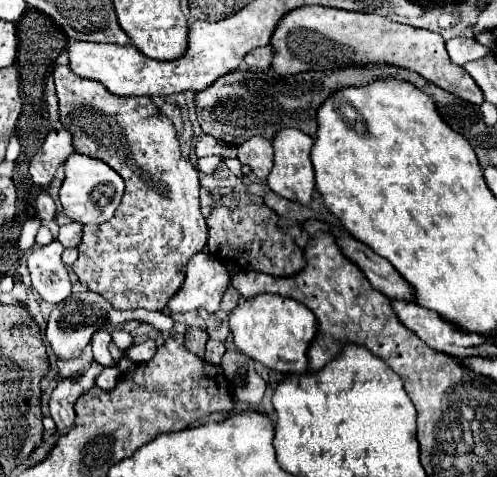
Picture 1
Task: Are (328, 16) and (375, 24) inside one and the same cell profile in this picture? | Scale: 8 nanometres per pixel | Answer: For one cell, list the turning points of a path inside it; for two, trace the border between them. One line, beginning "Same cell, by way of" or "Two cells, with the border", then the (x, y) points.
Same cell, by way of (329, 21)

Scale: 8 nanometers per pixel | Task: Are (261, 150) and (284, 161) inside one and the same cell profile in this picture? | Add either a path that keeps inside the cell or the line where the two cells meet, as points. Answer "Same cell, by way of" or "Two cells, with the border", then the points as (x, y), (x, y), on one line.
Two cells, with the border (265, 183), (274, 165), (274, 149), (272, 141)

